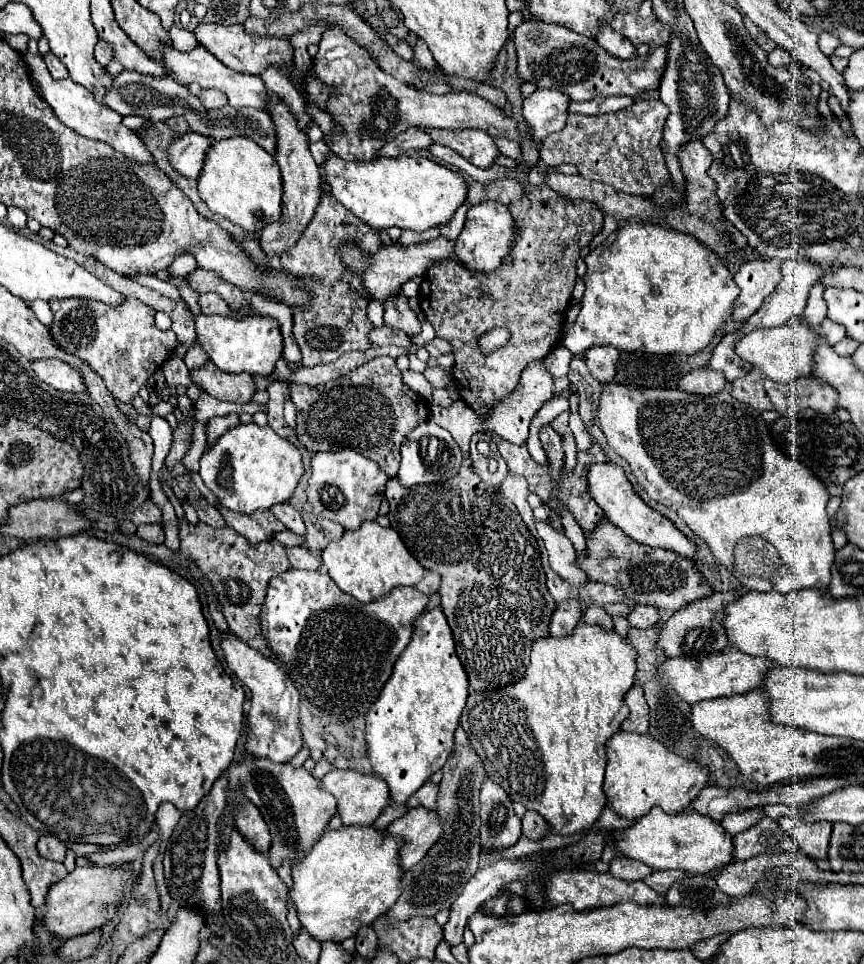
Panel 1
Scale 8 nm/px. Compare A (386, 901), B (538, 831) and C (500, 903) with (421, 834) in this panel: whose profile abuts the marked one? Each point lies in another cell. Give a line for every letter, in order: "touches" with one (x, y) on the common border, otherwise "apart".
A: touches (400, 848)
B: apart
C: apart

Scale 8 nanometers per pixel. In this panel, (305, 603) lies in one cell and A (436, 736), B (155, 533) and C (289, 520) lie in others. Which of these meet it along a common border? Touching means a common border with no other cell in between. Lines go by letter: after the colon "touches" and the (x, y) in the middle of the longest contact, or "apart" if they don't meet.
A: touches (396, 661)
B: apart
C: apart

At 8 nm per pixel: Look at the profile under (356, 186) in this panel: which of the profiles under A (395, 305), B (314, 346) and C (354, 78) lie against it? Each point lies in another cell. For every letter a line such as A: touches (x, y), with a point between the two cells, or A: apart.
A: apart
B: touches (352, 212)
C: touches (352, 161)

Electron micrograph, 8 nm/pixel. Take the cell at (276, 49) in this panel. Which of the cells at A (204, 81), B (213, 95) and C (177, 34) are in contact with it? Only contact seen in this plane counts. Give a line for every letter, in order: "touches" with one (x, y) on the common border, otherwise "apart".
A: touches (224, 63)
B: apart
C: touches (196, 37)

